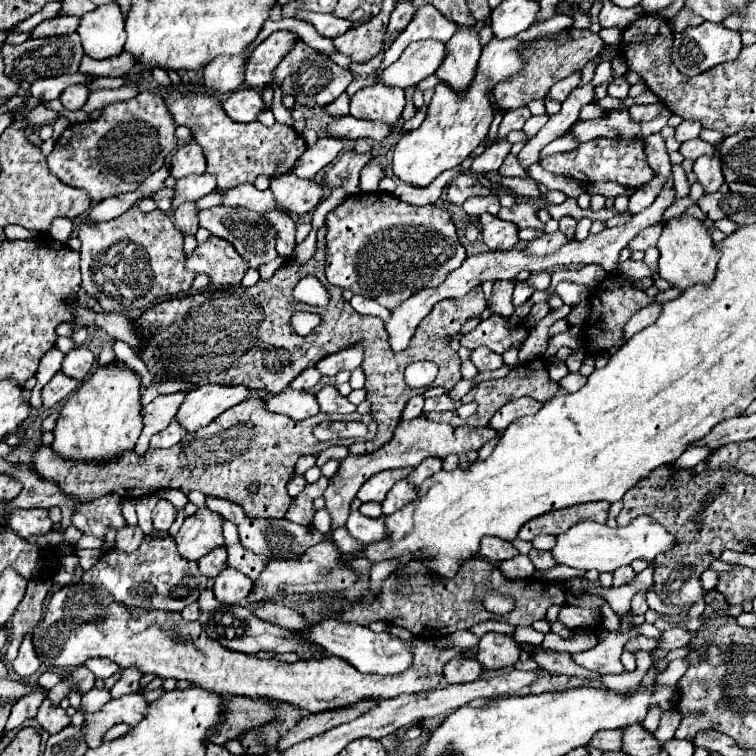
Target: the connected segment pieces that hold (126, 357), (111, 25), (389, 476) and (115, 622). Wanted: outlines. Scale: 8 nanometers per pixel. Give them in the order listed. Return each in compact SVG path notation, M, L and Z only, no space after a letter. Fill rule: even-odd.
M113 341L113 343L111 343L111 349L113 349L113 353L117 355L117 359L119 359L121 363L129 365L133 371L137 371L137 373L141 375L143 387L149 387L149 385L151 385L151 375L149 375L145 363L137 357L137 353L135 353L129 345L125 345L125 341Z
M113 1L85 13L81 17L77 33L81 35L85 53L93 59L119 55L125 45L125 17L121 13L121 7Z
M393 469L393 471L381 471L377 475L373 475L371 479L367 479L363 483L363 487L359 489L357 497L367 503L367 501L377 501L377 503L383 503L387 491L401 479L407 479L411 473L411 469Z
M75 583L75 585L69 585L69 587L61 587L61 589L51 597L51 601L49 601L49 605L47 605L47 613L45 613L43 617L45 617L45 619L33 629L33 645L35 645L35 651L37 651L39 659L41 659L47 667L57 667L57 669L61 669L61 667L77 667L77 665L83 665L85 659L89 659L89 657L107 657L107 659L115 661L121 669L131 669L131 667L133 667L133 669L139 669L141 673L155 673L155 675L159 675L159 677L187 679L187 681L197 683L197 685L203 687L205 691L211 691L211 693L217 693L217 695L223 695L223 697L227 697L227 693L231 693L231 695L243 695L243 697L269 697L269 699L277 699L277 701L285 701L285 703L297 705L297 707L301 707L301 709L305 709L305 711L311 711L311 713L327 711L327 709L339 709L339 707L351 705L351 703L355 703L355 701L359 701L359 699L391 699L391 697L397 697L397 695L401 695L401 693L433 691L433 689L437 689L439 681L443 679L443 667L445 667L445 663L447 663L449 659L453 659L455 655L461 653L465 653L470 659L475 659L477 654L476 647L439 649L439 647L435 647L435 643L433 643L431 639L413 639L413 641L411 641L411 647L413 647L413 657L415 657L415 659L413 659L411 667L409 667L407 671L403 671L403 673L387 675L387 677L385 677L385 675L373 675L373 673L371 673L371 675L359 673L359 671L353 669L353 665L349 665L345 659L333 657L333 655L323 657L323 659L299 659L299 661L295 661L295 663L285 663L285 661L277 661L277 659L259 659L259 657L253 657L253 655L247 655L247 653L239 653L239 651L231 651L231 649L227 649L227 647L221 647L217 641L213 641L213 639L209 639L209 637L205 635L205 631L201 629L201 625L199 625L197 621L185 621L185 619L181 619L179 613L165 613L165 611L157 611L157 609L133 609L133 611L129 611L129 609L123 609L119 603L115 603L113 597L111 597L109 593L105 593L105 591L101 591L101 589L95 589L95 587L89 587L89 585L85 585L85 583Z

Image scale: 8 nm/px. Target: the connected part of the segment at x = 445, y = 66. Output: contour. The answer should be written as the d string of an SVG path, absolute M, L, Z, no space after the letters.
M461 25L459 31L445 43L445 49L449 49L449 53L445 55L445 61L435 75L461 93L461 89L465 91L469 87L475 75L481 55L479 33L473 27Z

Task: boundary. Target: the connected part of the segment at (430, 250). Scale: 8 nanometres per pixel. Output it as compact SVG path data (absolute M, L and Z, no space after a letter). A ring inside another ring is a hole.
M357 193L347 197L327 215L327 263L325 275L331 285L373 297L391 309L413 293L437 287L465 261L465 249L457 239L447 211L403 203L389 193Z

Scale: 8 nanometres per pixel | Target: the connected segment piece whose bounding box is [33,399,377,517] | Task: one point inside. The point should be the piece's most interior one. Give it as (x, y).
(247, 444)

